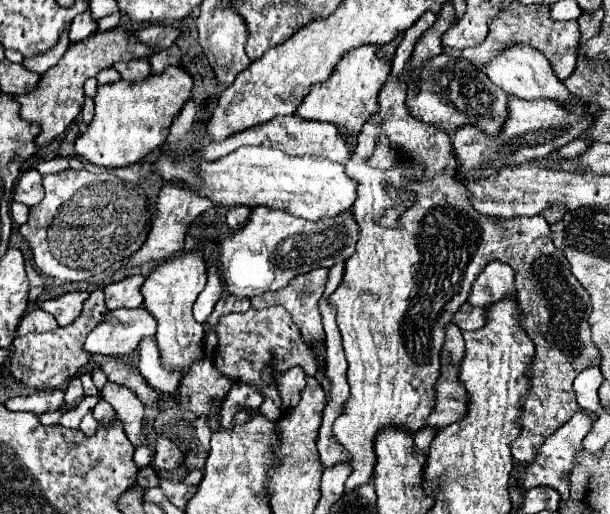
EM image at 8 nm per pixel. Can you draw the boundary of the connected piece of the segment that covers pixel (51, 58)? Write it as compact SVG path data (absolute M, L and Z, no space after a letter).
M66 29L64 35L60 35L60 39L56 41L54 47L50 47L48 51L44 51L44 53L40 53L40 55L36 55L36 57L25 58L22 64L28 70L36 71L38 75L42 75L42 73L46 73L52 65L56 65L56 63L60 61L60 57L62 57L62 55L66 53L66 49L68 49L68 43L70 43L70 39L68 39L68 29Z

